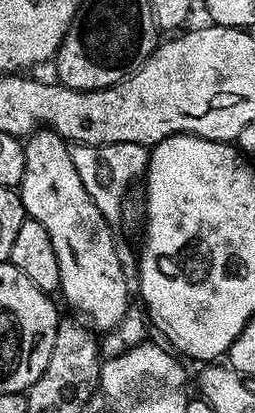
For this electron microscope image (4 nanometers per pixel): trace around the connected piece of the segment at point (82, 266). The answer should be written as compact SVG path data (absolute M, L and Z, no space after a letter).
M48 128L28 135L24 143L25 167L19 187L21 203L26 215L43 224L43 228L47 228L47 236L51 236L51 248L55 248L55 260L59 260L59 294L65 297L65 302L71 309L82 314L80 317L94 331L113 330L124 320L125 313L129 310L129 282L125 279L121 254L113 239L114 227L105 219L103 212L95 208L95 200L91 200L87 188L83 188L83 180L79 180L79 172L75 172L75 160L71 160L70 143Z

